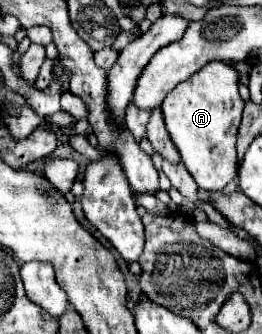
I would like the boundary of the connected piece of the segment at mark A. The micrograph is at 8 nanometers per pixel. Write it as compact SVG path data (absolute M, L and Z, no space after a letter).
M220 61L204 65L200 71L196 71L196 75L192 75L184 83L178 83L164 99L162 115L164 115L166 131L172 139L172 143L176 145L176 149L182 157L182 163L186 165L188 173L194 177L194 181L200 189L222 191L226 187L226 183L230 183L236 177L238 161L236 161L234 143L236 143L236 131L238 131L240 119L242 119L242 109L244 109L244 101L238 93L238 75L228 63L220 63Z

